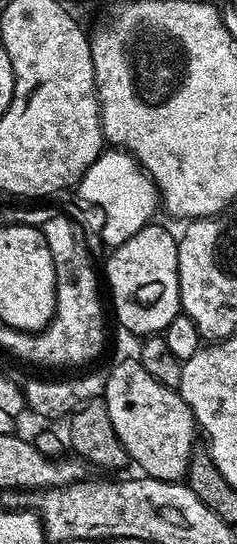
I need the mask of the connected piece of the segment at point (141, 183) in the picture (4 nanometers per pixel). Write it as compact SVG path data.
M113 147L102 152L89 170L81 176L79 190L89 205L101 209L105 222L101 225L101 237L109 247L122 245L143 226L154 220L153 212L159 209L159 194L148 173L137 164L132 155Z

